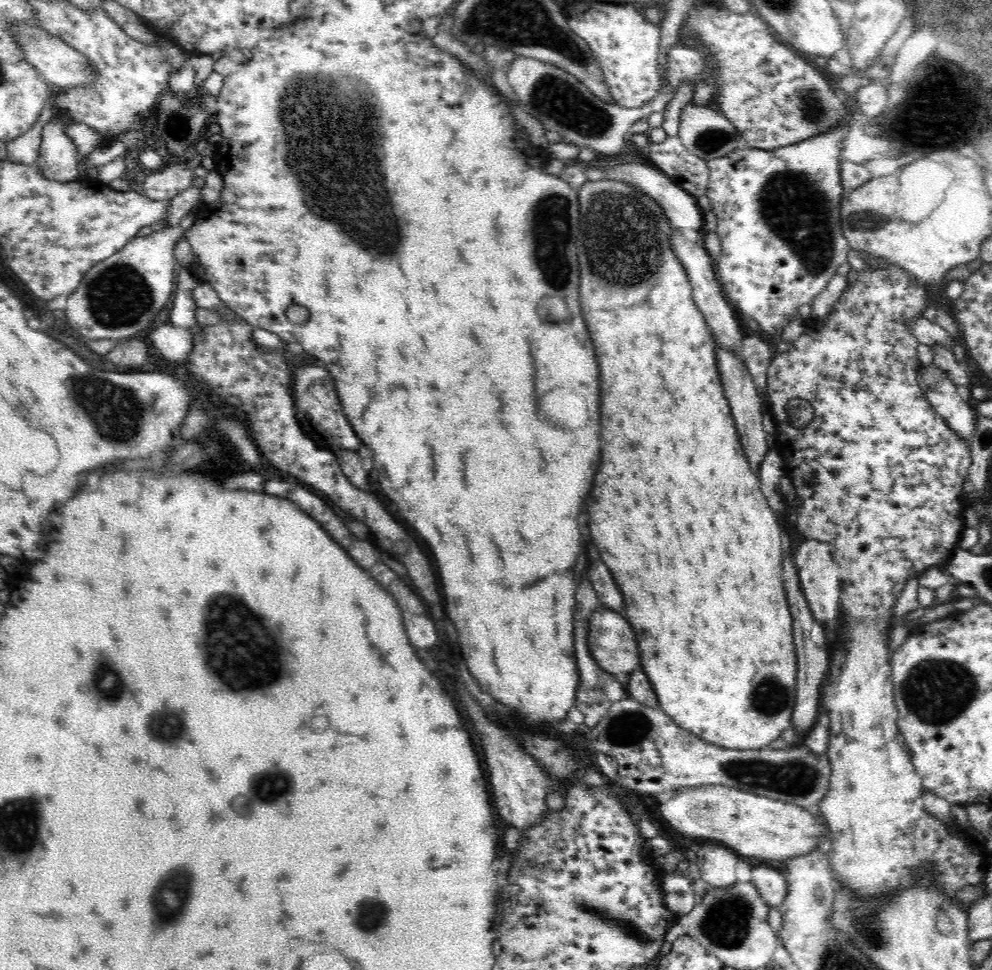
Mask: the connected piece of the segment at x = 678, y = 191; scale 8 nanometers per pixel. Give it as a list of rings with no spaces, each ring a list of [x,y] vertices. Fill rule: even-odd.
[[[624,162],[624,164],[608,166],[608,168],[598,168],[597,166],[588,165],[583,170],[590,181],[618,179],[630,183],[630,185],[634,185],[640,191],[646,193],[646,195],[652,196],[664,208],[664,212],[670,218],[670,224],[673,228],[680,231],[684,230],[684,228],[688,228],[688,230],[704,230],[704,210],[698,206],[697,197],[688,194],[686,190],[676,184],[670,177],[666,176],[666,173],[658,167],[643,165],[642,162],[636,164]]]

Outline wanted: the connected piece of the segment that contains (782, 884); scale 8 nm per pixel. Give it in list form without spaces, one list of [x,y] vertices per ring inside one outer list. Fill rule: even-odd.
[[[752,868],[751,878],[762,899],[772,907],[780,906],[788,895],[786,877],[772,868]]]

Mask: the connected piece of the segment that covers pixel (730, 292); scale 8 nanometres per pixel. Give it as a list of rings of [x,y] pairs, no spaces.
[[[842,123],[837,127],[832,127],[826,132],[817,134],[806,140],[801,140],[796,144],[789,144],[784,148],[776,150],[761,150],[760,148],[751,148],[741,150],[737,149],[728,156],[716,157],[714,160],[707,160],[709,168],[709,185],[706,190],[706,196],[710,198],[712,212],[717,217],[716,233],[721,240],[721,252],[716,262],[714,262],[716,276],[722,287],[722,292],[728,301],[734,302],[733,308],[744,315],[747,319],[753,318],[759,324],[759,328],[764,330],[770,336],[779,335],[781,325],[785,320],[790,320],[799,316],[797,308],[802,304],[811,304],[814,298],[826,288],[826,284],[841,264],[847,262],[848,258],[848,241],[844,236],[843,228],[840,227],[840,210],[843,199],[843,184],[840,176],[840,142],[846,138],[848,130],[850,130],[850,123]]]

